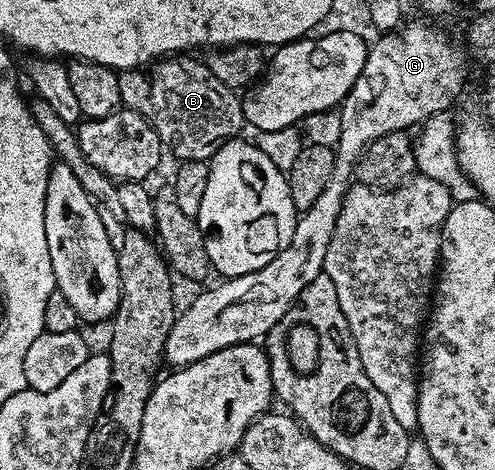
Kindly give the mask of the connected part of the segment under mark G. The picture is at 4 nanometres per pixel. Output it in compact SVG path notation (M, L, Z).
M411 24L398 30L383 34L368 47L364 69L361 70L359 96L363 96L363 112L359 112L359 120L355 120L355 96L347 96L343 103L347 106L347 116L337 116L337 134L343 140L337 144L337 162L333 166L333 174L329 182L325 182L325 190L321 190L321 198L313 202L309 210L305 210L295 221L293 238L285 250L275 253L273 262L266 264L261 270L250 272L244 276L232 276L224 279L223 284L203 292L187 309L180 311L171 324L169 334L165 338L162 359L175 368L184 368L198 360L204 360L222 348L234 344L250 344L258 341L258 336L266 337L273 330L281 317L290 310L290 306L303 290L323 272L325 250L329 250L329 238L333 238L333 226L343 205L343 196L352 183L353 176L347 172L347 160L351 156L362 156L364 148L369 147L377 138L390 132L407 132L414 124L422 125L439 113L446 113L451 103L459 96L463 83L467 80L467 68L463 65L463 56L459 48L443 32L430 28L427 24Z

